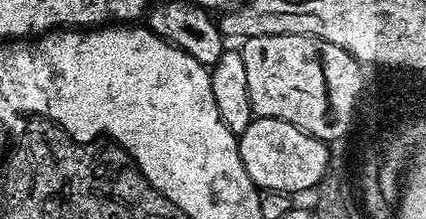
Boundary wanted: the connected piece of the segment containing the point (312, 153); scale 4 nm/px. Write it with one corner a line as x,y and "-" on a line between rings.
255,117
252,118
249,129
245,129
245,133
237,138
245,173
249,173
255,186
262,190
284,191
285,194
295,197
298,196
298,191
310,192
317,188
323,175
328,172
328,144
297,129
297,125
289,125
289,121

